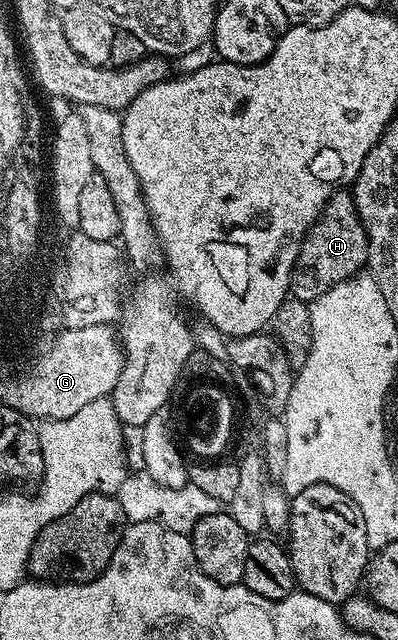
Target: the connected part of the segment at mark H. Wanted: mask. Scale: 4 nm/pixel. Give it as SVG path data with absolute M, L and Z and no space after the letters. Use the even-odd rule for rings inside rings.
M346 188L340 189L328 200L318 221L310 227L302 241L290 277L289 297L307 304L315 302L320 296L324 296L324 292L328 292L328 288L336 288L336 284L363 273L369 261L368 236L356 212L353 193Z

